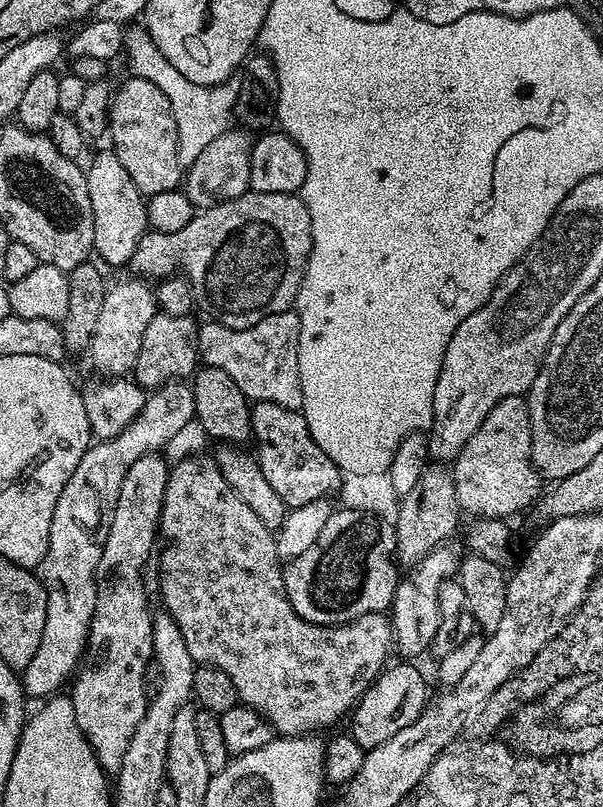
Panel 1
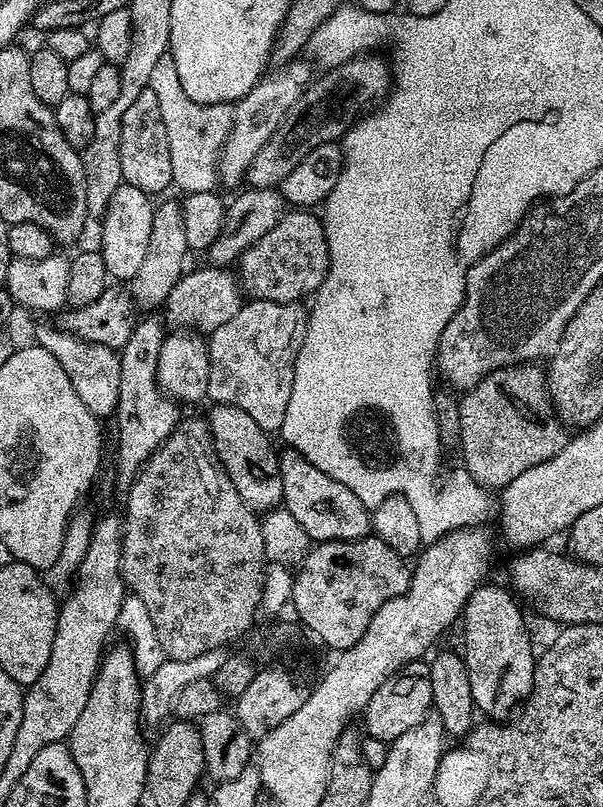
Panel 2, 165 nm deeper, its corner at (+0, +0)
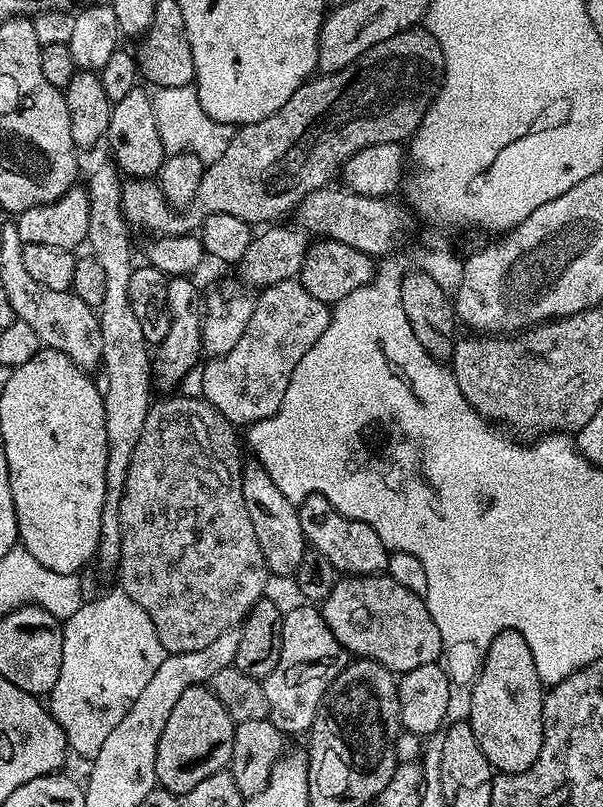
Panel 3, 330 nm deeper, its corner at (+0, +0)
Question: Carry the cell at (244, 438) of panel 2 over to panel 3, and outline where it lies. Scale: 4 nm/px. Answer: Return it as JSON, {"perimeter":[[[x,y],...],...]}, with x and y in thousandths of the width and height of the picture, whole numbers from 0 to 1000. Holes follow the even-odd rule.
{"perimeter":[[[406,574],[398,591],[401,612],[408,617],[408,632],[415,637],[415,647],[421,647],[421,663],[428,667],[428,677],[434,677],[434,691],[441,696],[446,710],[453,715],[489,715],[507,683],[507,670],[493,626],[481,617],[474,617],[468,607],[461,607],[461,602],[454,602],[454,597],[431,575]]]}

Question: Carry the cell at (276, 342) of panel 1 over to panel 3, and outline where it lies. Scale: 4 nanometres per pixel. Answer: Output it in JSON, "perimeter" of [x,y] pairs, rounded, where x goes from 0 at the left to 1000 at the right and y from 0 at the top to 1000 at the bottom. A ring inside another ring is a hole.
{"perimeter":[[[496,346],[463,347],[436,358],[425,367],[425,383],[415,394],[415,404],[408,404],[408,414],[395,419],[388,434],[373,441],[347,445],[347,451],[337,452],[338,467],[332,471],[338,480],[337,494],[348,497],[388,528],[426,525],[448,518],[468,503],[468,493],[474,493],[488,454],[494,454],[501,439],[507,439],[507,434],[521,429],[527,419],[534,419],[549,393],[546,378],[527,374],[527,369],[521,369],[521,364],[514,364],[514,359],[507,359]]]}

